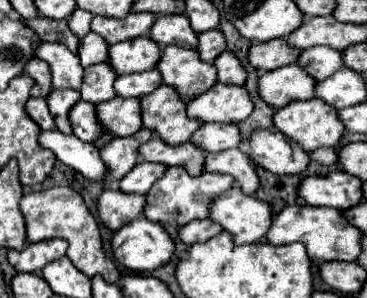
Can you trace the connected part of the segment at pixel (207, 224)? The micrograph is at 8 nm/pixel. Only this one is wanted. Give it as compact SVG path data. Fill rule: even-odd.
M205 218L205 220L195 220L187 226L183 226L179 230L179 236L187 246L191 246L191 244L197 244L197 242L207 242L209 238L217 236L219 232L223 232L223 226L219 226L213 220Z

